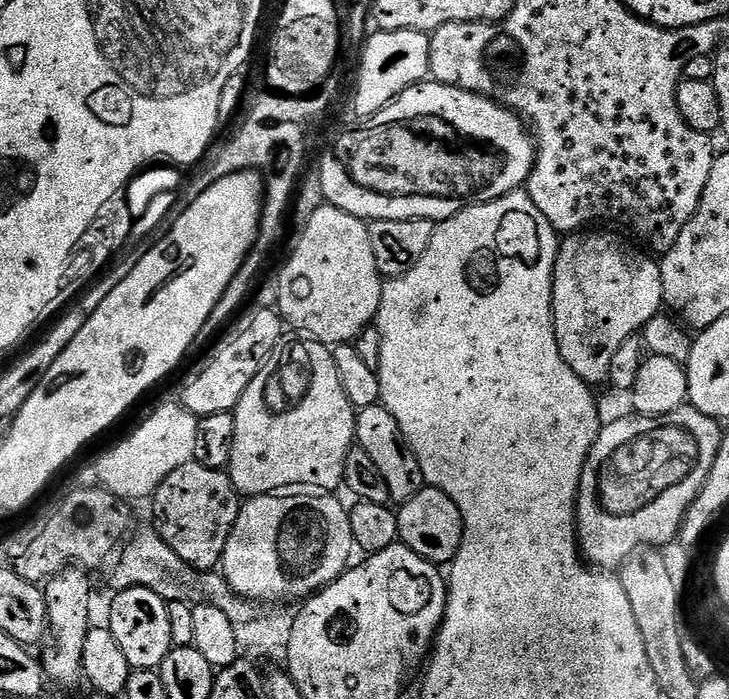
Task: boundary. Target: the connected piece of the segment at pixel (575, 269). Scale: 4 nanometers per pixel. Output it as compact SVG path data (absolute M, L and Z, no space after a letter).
M581 230L565 235L560 241L552 279L552 317L558 350L562 350L562 358L566 358L570 370L590 386L607 381L610 362L614 354L618 354L618 346L643 330L664 304L659 263L652 261L647 251L631 248L626 241L608 232L611 231Z

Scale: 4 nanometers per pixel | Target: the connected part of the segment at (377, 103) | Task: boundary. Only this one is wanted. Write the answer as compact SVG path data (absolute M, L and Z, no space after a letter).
M376 30L373 33L372 37L369 35L363 41L365 44L364 53L360 56L360 73L356 76L356 93L352 96L352 108L360 115L361 121L369 120L390 102L397 100L407 88L425 83L430 76L429 33L414 30Z

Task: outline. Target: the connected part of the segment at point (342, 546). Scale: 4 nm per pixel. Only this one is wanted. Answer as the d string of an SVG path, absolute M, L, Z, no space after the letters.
M269 494L266 496L253 496L245 499L240 505L240 513L232 527L230 538L226 542L226 550L222 561L222 575L228 579L230 586L239 596L245 600L258 600L265 606L271 604L292 604L303 602L310 596L315 596L320 589L333 582L341 576L349 567L352 552L354 553L354 541L352 531L350 530L350 518L348 517L349 509L343 508L336 501L337 497L332 494Z

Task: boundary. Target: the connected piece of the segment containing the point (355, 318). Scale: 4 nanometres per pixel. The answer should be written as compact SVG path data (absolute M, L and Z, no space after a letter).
M327 202L312 212L312 217L304 224L304 233L292 252L292 257L280 272L280 304L278 311L284 317L289 329L297 328L297 333L320 341L321 344L335 346L350 344L362 334L364 328L375 321L378 306L382 302L385 281L374 262L374 249L370 247L368 224L356 216L346 214Z

